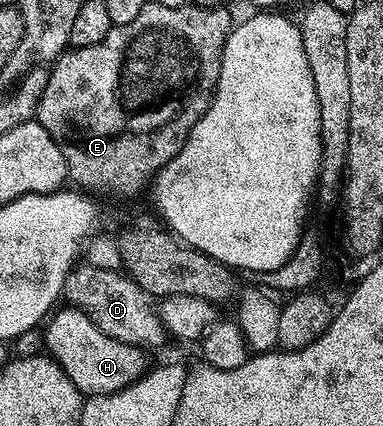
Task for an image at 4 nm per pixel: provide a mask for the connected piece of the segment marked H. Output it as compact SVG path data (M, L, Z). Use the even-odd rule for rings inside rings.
M57 308L51 314L52 323L48 331L43 332L43 344L52 359L68 372L68 378L81 395L97 397L103 393L117 393L148 372L148 353L141 346L120 342L104 334L83 309L65 308Z

